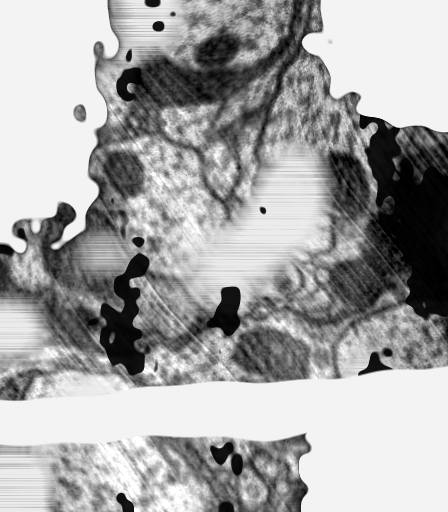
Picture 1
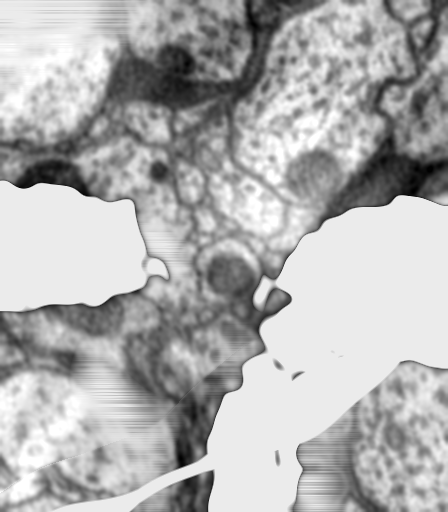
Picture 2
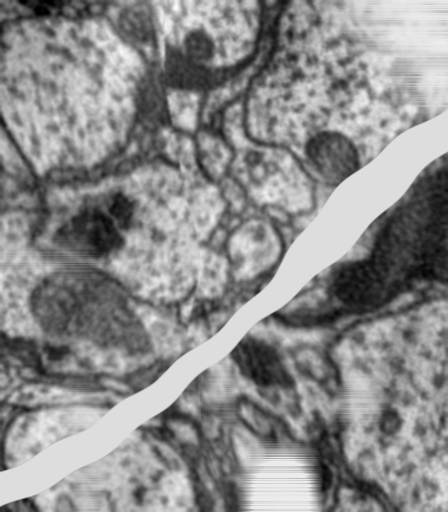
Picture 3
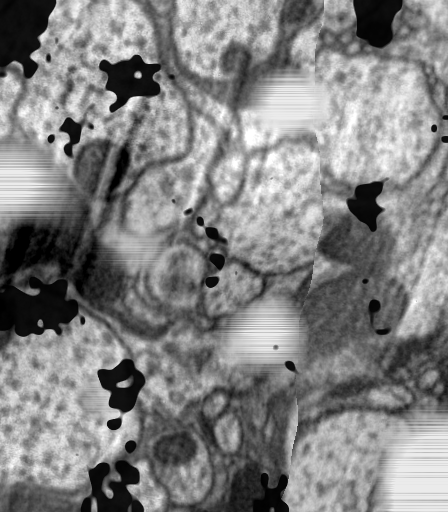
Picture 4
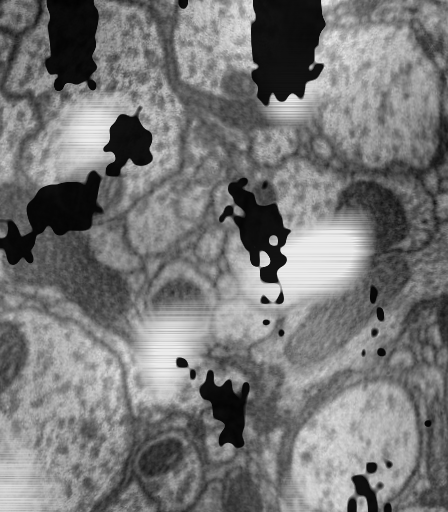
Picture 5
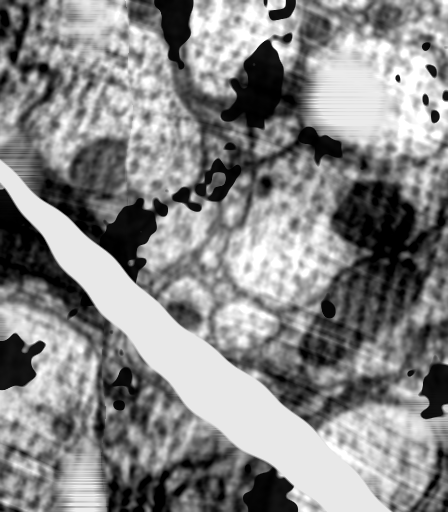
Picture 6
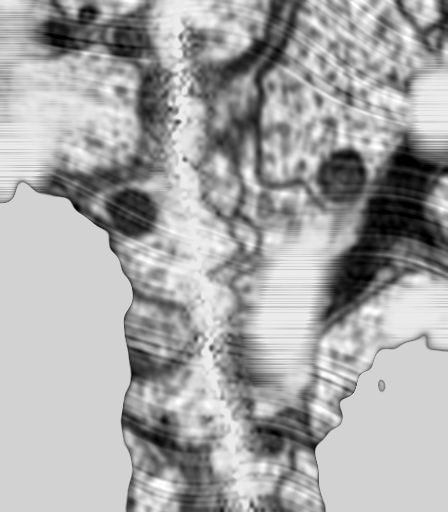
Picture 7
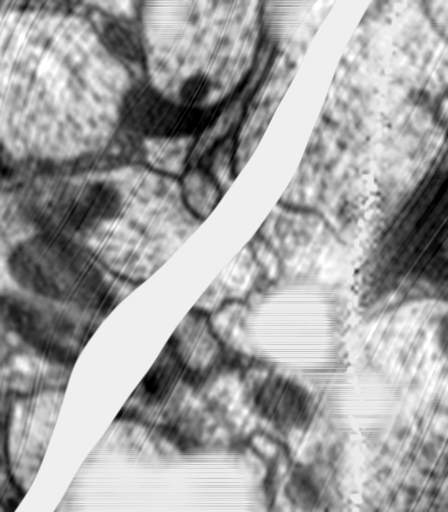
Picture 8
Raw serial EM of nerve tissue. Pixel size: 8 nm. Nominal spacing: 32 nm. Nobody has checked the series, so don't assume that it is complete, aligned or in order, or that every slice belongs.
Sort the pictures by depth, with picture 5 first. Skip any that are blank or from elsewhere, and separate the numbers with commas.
5, 2, 6, 4, 3, 8, 1, 7

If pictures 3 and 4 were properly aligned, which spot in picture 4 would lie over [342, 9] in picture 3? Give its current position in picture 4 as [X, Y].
[90, 13]

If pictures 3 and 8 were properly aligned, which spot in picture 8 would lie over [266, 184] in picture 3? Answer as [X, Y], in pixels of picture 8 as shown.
[297, 256]

